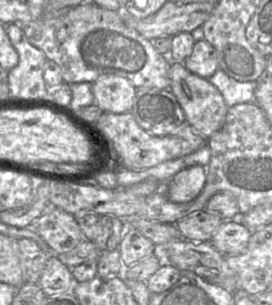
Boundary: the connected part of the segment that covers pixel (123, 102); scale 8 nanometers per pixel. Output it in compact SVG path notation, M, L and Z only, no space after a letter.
M106 74L92 83L94 104L103 112L131 112L137 88L125 77Z

